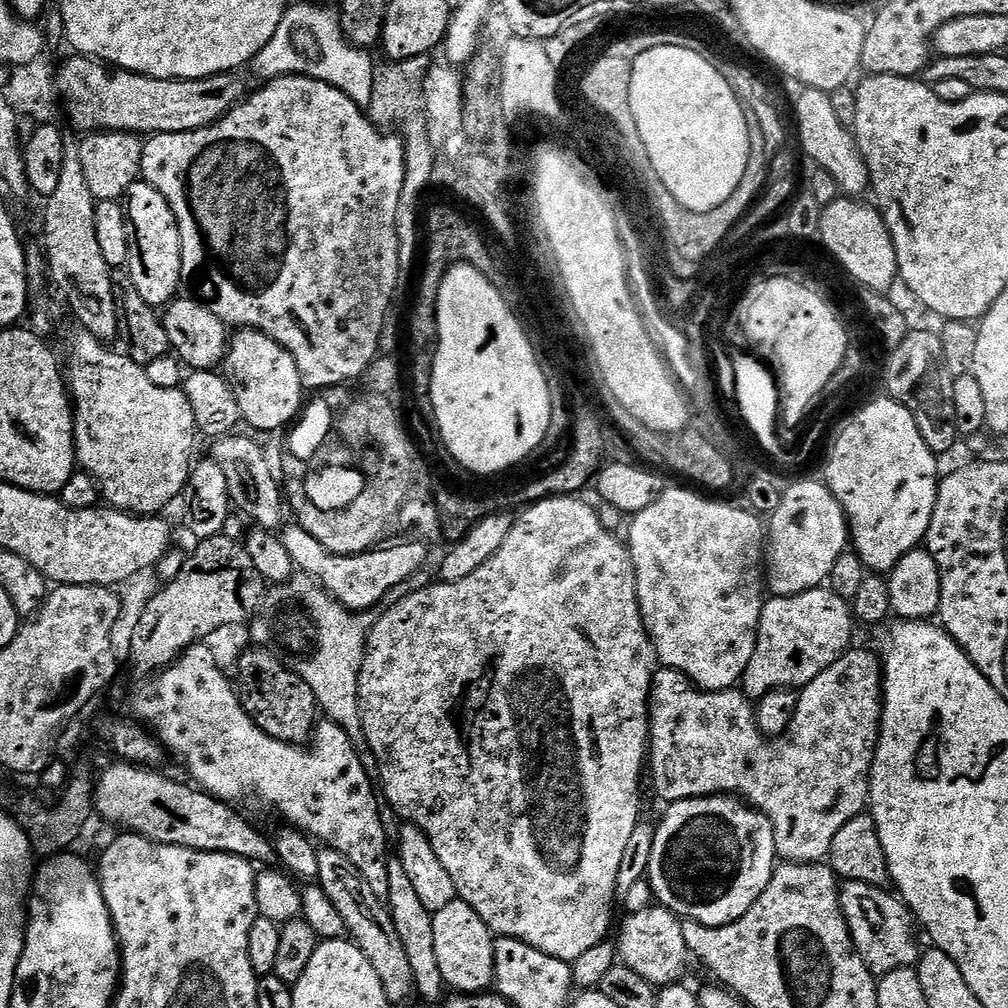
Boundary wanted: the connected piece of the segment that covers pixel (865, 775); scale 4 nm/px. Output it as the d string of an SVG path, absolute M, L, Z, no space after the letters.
M859 646L839 656L826 670L822 670L822 674L818 674L818 678L814 678L814 682L804 687L798 696L794 722L790 722L783 736L775 738L766 738L764 733L757 728L753 701L745 696L743 691L727 688L724 692L705 692L703 688L697 688L686 674L673 668L661 667L652 677L650 693L650 776L652 772L652 784L664 802L691 800L698 796L735 794L739 799L750 802L751 807L757 808L774 826L776 855L781 861L790 864L819 864L828 860L828 851L834 834L838 834L838 830L842 830L846 822L861 815L869 803L868 786L872 775L872 760L876 756L876 744L880 741L881 715L882 660L879 655L876 657L874 653L867 652Z

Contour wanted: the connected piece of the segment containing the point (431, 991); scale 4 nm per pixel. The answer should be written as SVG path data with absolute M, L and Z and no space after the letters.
M398 858L388 860L386 907L392 913L398 937L402 940L402 945L405 946L406 955L410 960L410 966L416 978L415 991L420 996L424 995L428 1000L438 999L437 1001L439 1001L445 995L446 985L438 966L434 942L434 922L432 921L433 913L426 910L425 904L418 898L418 893L414 891L414 886L410 883L409 876L406 875L406 866L402 866L402 862Z

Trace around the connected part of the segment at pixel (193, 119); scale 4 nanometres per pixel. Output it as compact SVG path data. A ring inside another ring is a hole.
M79 54L59 65L56 90L61 101L68 103L68 116L80 134L90 132L135 132L155 134L158 132L189 132L208 128L221 120L231 108L236 107L250 87L240 77L239 71L223 72L220 76L207 76L201 80L156 80L153 76L143 76L137 72L127 72L124 68L109 66Z

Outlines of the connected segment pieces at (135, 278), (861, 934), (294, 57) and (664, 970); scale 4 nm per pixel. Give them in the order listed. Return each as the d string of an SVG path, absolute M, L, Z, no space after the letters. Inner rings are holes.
M135 180L128 187L126 197L126 219L128 222L127 279L146 298L146 302L157 310L177 299L176 292L182 285L180 274L180 231L170 210L170 202L147 180Z
M849 880L840 889L840 905L854 946L872 975L877 978L899 968L919 965L922 955L922 947L916 941L917 925L907 904L899 895L884 891L888 890L861 880Z
M302 2L289 5L274 36L252 59L250 71L262 82L280 76L308 76L342 90L360 107L366 108L372 98L376 67L367 49L357 47L344 33L341 15L320 6Z
M653 906L641 912L633 912L627 919L628 921L620 928L619 943L622 947L618 956L623 964L634 970L634 974L642 974L642 978L646 978L646 982L653 986L667 986L683 981L690 953L686 928L681 917L671 912L669 908Z

